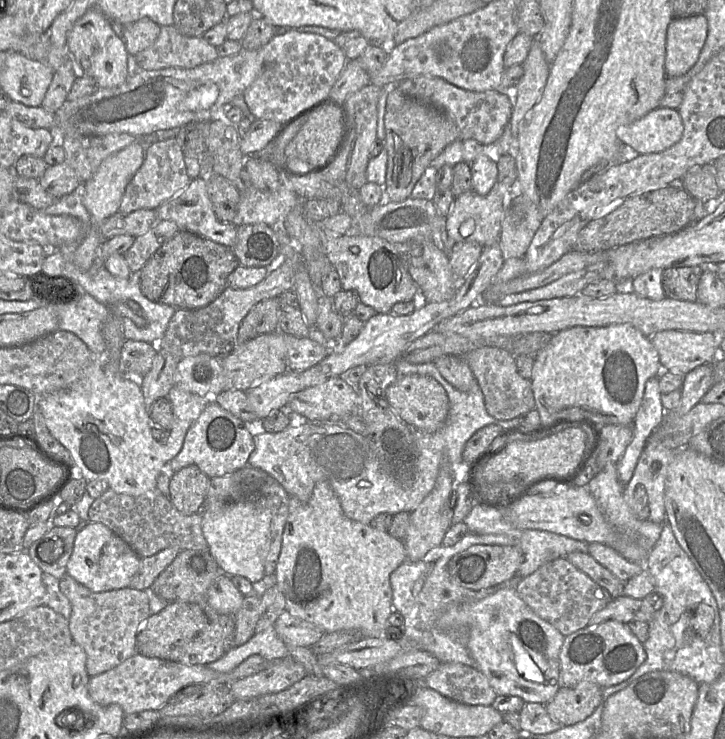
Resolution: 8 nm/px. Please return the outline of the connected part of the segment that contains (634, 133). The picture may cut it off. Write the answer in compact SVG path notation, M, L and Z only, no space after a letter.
M658 107L642 118L620 126L617 136L635 153L662 152L676 144L683 135L683 122L678 109Z

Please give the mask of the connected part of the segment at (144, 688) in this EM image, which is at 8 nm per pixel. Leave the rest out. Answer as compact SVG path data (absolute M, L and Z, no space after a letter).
M136 653L115 668L91 677L88 689L91 698L96 703L101 706L118 704L122 707L125 715L145 710L158 711L171 697L188 686L206 683L231 685L237 680L271 667L272 664L273 661L269 661L260 655L252 655L231 672L219 673L206 665L185 665Z

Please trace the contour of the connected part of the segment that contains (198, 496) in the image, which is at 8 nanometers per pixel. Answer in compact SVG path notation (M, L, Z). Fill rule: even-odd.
M196 465L186 466L172 474L169 500L183 515L201 512L210 478Z

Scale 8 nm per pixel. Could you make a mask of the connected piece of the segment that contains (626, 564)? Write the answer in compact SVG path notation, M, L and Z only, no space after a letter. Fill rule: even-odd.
M589 543L588 554L624 583L644 570L644 563L631 562L604 544Z

